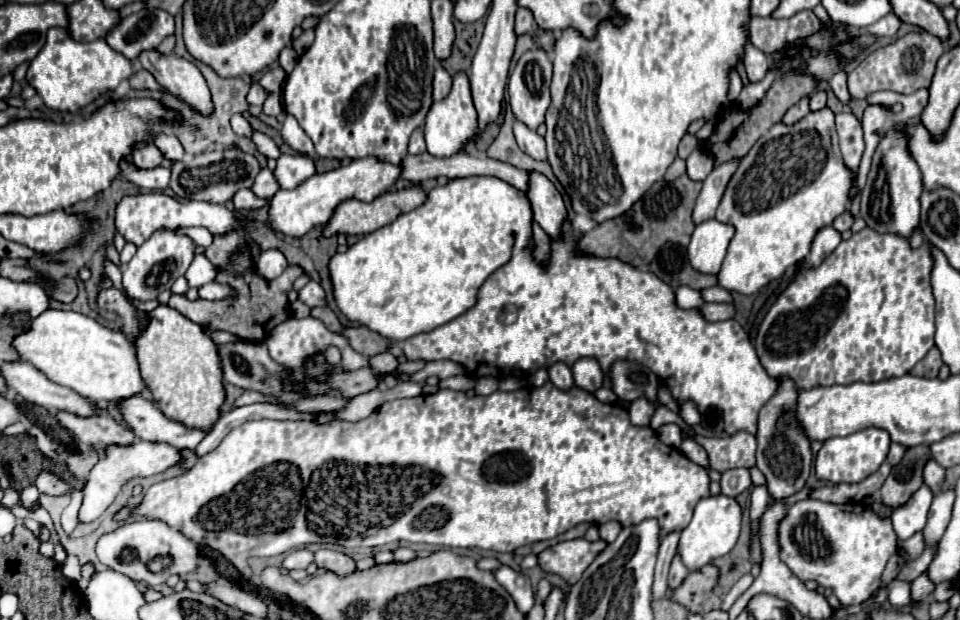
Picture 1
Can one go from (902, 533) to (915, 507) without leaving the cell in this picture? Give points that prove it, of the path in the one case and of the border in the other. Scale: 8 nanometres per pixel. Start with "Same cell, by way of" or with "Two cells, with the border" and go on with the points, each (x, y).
Same cell, by way of (899, 523)

